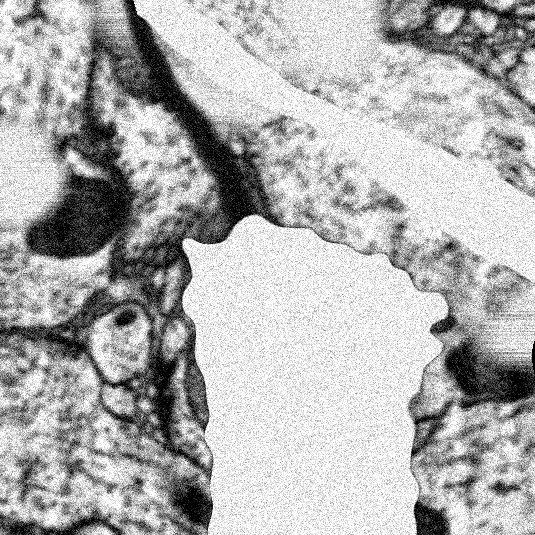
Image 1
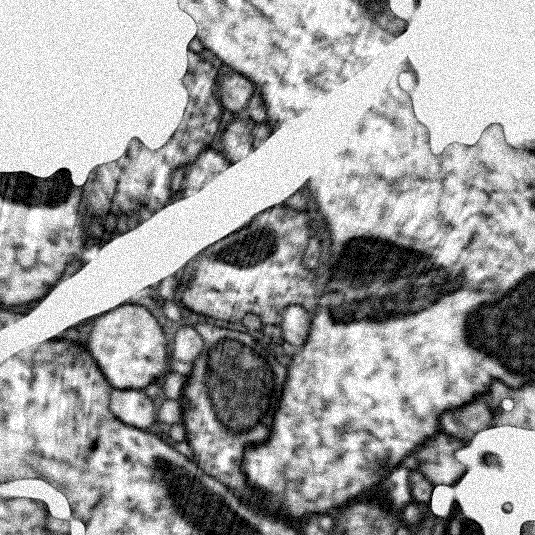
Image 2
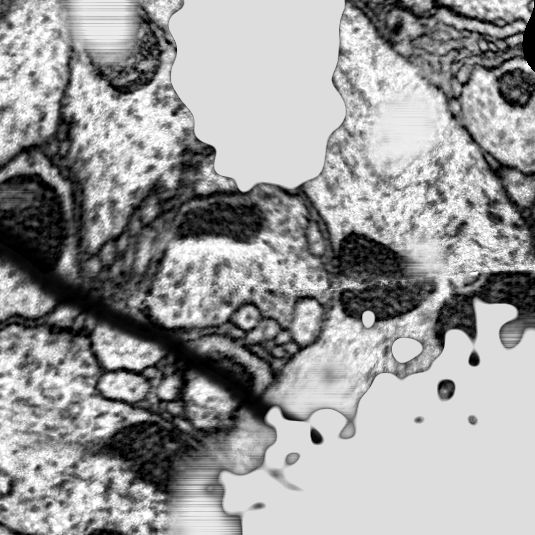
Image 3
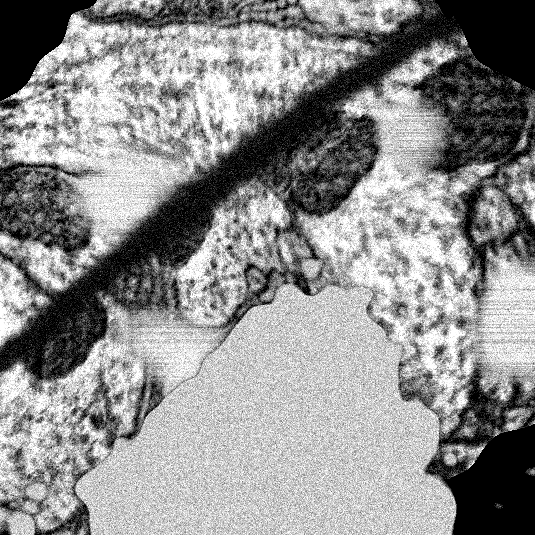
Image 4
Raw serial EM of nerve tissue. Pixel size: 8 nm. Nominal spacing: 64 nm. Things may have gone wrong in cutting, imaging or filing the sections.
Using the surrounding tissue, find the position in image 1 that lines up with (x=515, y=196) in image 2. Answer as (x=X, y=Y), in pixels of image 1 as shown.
(x=530, y=165)

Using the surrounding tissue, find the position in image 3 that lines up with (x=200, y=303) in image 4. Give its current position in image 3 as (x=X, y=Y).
(x=162, y=303)

